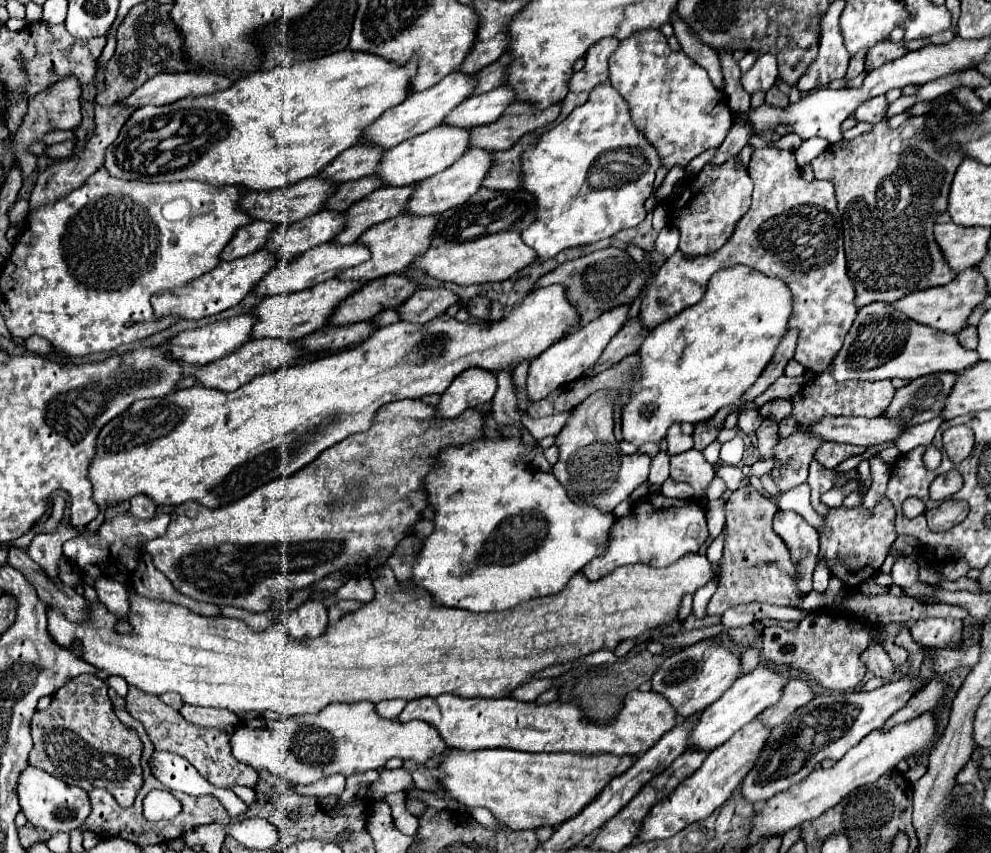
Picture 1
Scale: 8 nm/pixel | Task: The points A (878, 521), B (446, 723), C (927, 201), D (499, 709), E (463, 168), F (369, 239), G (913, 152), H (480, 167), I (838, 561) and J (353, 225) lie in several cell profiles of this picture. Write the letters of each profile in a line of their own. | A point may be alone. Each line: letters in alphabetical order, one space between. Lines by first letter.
A I
B D
C G
E H
F
J

